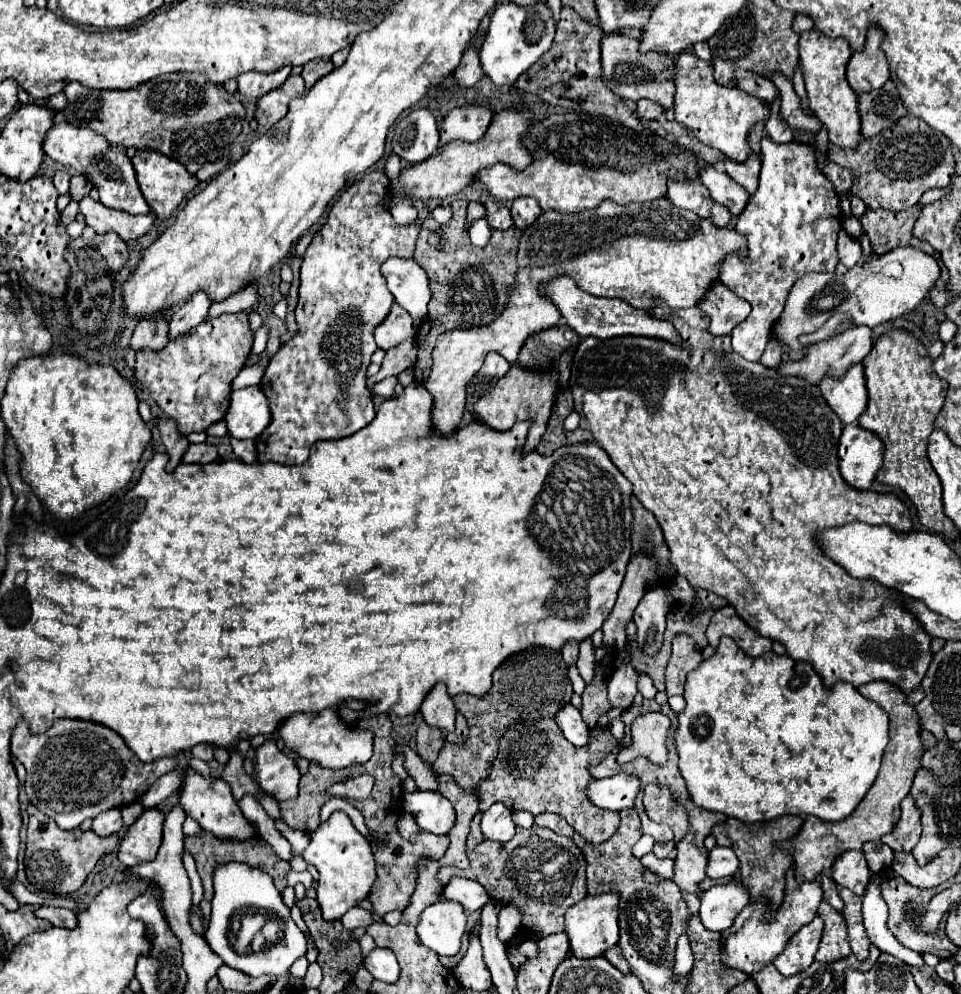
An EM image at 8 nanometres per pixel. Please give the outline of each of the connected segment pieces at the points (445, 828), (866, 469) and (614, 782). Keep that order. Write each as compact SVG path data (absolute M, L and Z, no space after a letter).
M412 791L406 793L406 811L414 815L416 823L436 835L446 835L454 821L456 821L456 811L450 805L446 797L442 797L438 791Z
M844 425L838 449L838 465L846 483L868 489L884 461L884 443L860 425Z
M622 773L608 779L594 779L588 785L588 797L604 809L630 809L634 807L634 799L640 793L640 777Z

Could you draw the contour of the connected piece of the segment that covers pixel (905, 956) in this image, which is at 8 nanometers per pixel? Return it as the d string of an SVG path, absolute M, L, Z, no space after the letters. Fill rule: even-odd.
M872 875L870 887L866 889L866 895L862 897L862 915L864 915L864 927L866 933L870 937L870 941L884 953L890 953L898 959L902 959L904 963L912 965L912 967L924 967L924 959L920 953L914 953L906 947L902 947L896 937L890 933L890 929L886 927L886 919L888 919L888 905L880 895L880 887L878 887L880 879L878 875Z

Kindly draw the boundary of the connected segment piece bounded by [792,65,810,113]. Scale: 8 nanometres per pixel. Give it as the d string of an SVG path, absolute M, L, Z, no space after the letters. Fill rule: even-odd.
M796 65L796 71L794 71L794 91L796 91L796 95L800 97L800 101L802 101L802 107L810 113L810 109L806 107L806 91L804 91L804 79L802 79L802 69L800 69L800 65Z

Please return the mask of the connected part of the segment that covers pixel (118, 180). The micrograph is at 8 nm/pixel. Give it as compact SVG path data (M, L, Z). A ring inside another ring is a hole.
M56 121L50 127L50 131L46 133L42 149L44 149L44 155L48 155L50 159L54 159L66 167L76 169L80 175L86 175L86 179L90 179L90 183L100 191L100 201L106 207L126 211L130 215L150 213L150 207L138 189L136 177L134 177L134 167L132 167L130 159L126 157L124 149L122 147L110 147L102 139L102 135L98 135L90 129L70 127L66 121Z

